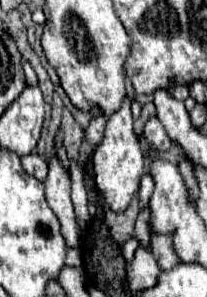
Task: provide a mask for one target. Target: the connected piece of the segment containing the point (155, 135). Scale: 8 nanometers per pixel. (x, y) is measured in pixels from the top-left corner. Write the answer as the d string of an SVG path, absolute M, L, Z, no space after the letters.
M151 118L147 120L145 124L145 138L157 148L157 150L169 150L171 148L171 140L163 128L163 124L157 120L157 118Z

